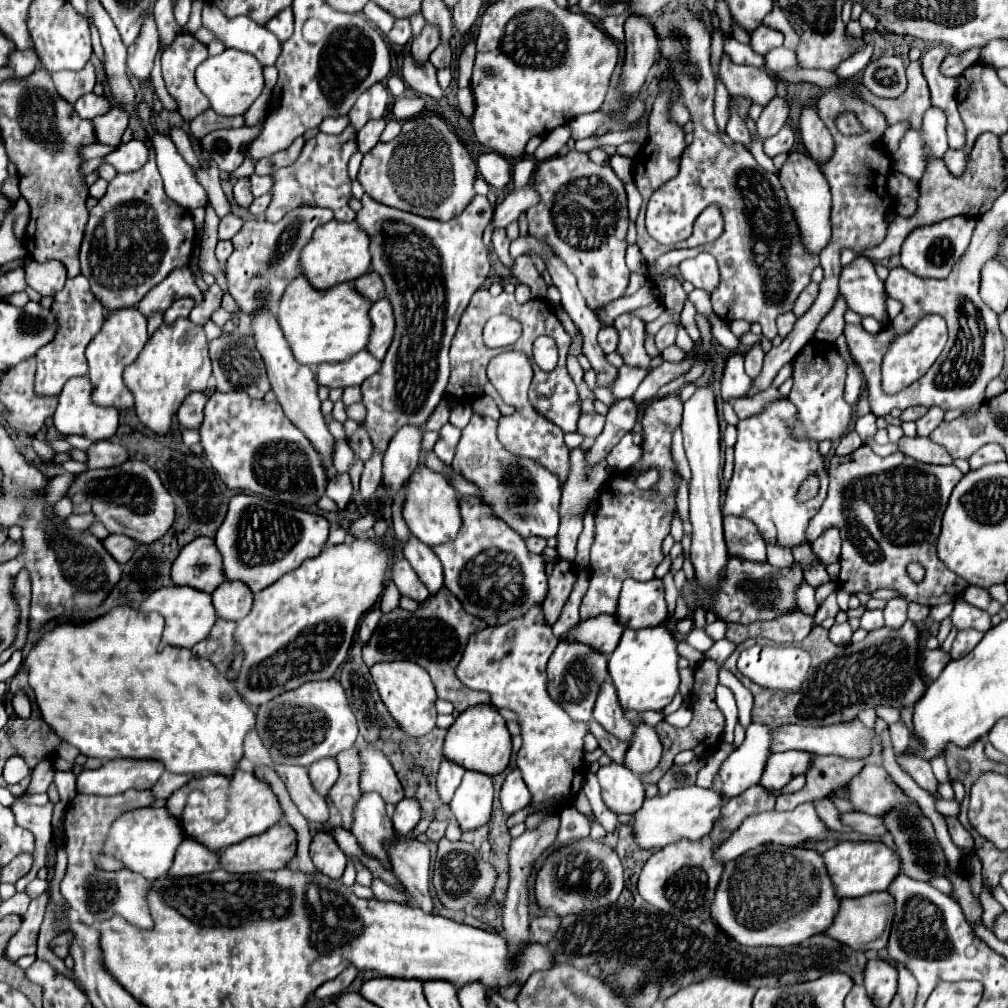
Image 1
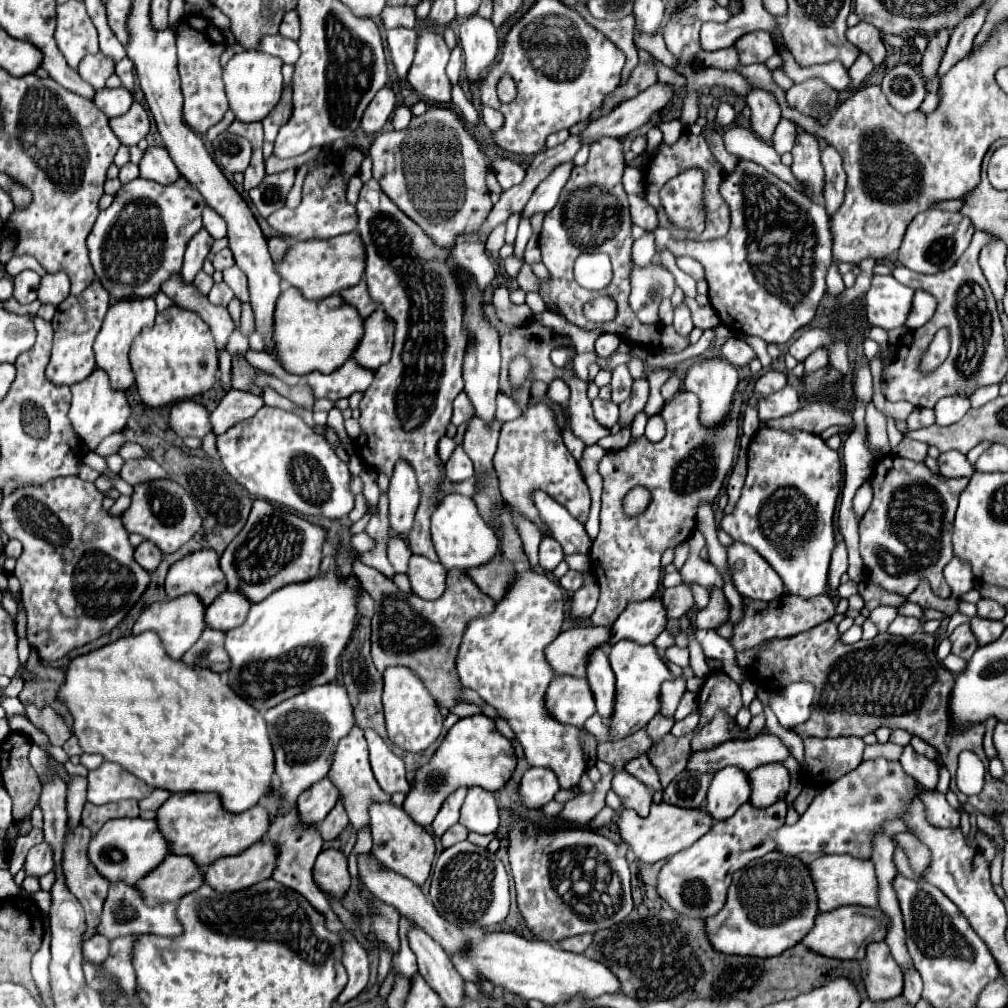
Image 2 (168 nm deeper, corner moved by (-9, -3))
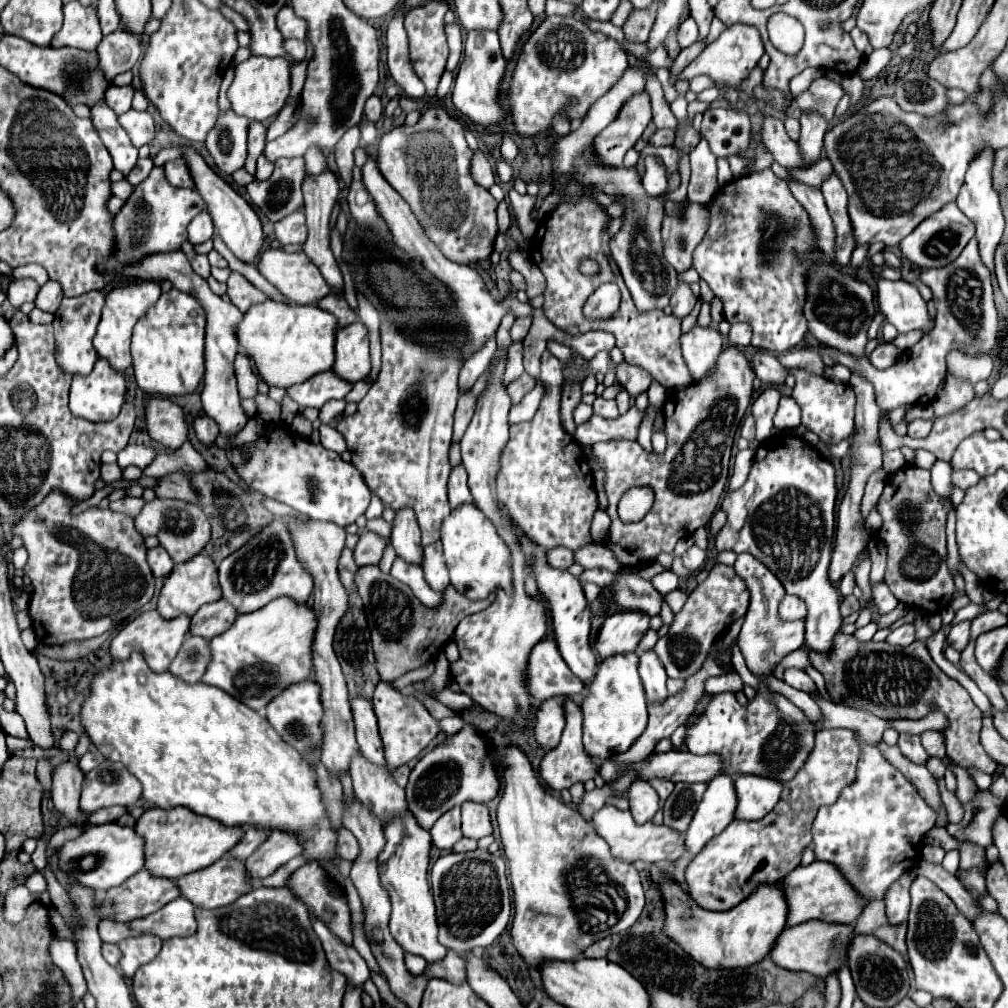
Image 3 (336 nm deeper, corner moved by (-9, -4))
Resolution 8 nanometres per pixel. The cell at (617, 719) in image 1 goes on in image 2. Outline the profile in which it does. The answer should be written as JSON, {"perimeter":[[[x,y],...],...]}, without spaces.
{"perimeter":[[[606,650],[594,652],[594,656],[590,656],[590,668],[586,672],[586,678],[590,680],[590,688],[594,688],[598,714],[604,720],[610,720],[614,714],[614,704],[616,704],[616,688],[614,688],[616,680],[610,668]]]}

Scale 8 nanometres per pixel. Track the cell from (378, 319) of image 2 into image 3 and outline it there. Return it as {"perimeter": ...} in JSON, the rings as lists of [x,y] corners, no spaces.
{"perimeter":[[[352,323],[344,329],[338,329],[336,331],[336,337],[334,337],[334,365],[332,365],[332,371],[342,377],[344,381],[348,383],[356,383],[360,379],[364,379],[368,373],[370,373],[370,349],[368,349],[368,329],[362,325],[362,323]]]}

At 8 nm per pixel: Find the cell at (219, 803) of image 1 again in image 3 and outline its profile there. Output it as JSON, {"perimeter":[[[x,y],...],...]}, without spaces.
{"perimeter":[[[148,809],[136,821],[134,829],[144,839],[144,867],[150,875],[166,879],[178,879],[210,867],[242,839],[242,829],[226,829],[220,821],[210,817],[194,817],[194,813],[186,813],[186,809]]]}

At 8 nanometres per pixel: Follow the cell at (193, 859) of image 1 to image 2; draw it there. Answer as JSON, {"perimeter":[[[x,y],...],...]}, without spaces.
{"perimeter":[[[168,856],[146,880],[140,880],[136,886],[142,888],[148,904],[158,900],[178,900],[186,892],[194,892],[204,884],[204,874],[190,856]]]}

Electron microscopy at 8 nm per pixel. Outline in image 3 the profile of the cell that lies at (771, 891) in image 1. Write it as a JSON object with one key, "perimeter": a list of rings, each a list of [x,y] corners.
{"perimeter":[[[672,873],[660,877],[660,893],[664,901],[664,935],[680,945],[694,961],[706,969],[736,969],[750,967],[770,953],[774,937],[786,923],[786,901],[780,881],[774,885],[760,885],[746,901],[728,911],[702,909],[686,889],[678,885]]]}

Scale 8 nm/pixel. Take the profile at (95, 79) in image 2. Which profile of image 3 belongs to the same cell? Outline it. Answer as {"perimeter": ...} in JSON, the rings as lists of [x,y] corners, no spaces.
{"perimeter":[[[116,29],[114,33],[102,37],[98,45],[98,59],[106,77],[114,79],[116,75],[130,71],[142,55],[140,37],[128,29]]]}

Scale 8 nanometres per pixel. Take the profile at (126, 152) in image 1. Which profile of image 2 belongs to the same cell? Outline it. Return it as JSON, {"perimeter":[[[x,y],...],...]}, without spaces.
{"perimeter":[[[148,146],[140,164],[140,176],[160,182],[160,184],[170,184],[174,182],[180,172],[176,168],[176,164],[172,162],[170,154],[166,152],[166,148],[158,148],[158,146]]]}

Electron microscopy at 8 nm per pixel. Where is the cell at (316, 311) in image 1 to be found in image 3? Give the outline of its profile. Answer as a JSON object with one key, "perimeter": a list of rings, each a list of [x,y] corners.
{"perimeter":[[[266,299],[244,313],[244,319],[236,325],[234,333],[240,349],[254,359],[260,379],[268,387],[288,389],[334,365],[334,317],[316,305],[286,305]]]}

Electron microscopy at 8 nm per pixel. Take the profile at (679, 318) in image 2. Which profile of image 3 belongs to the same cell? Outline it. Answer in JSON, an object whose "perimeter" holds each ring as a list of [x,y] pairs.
{"perimeter":[[[678,279],[678,287],[676,287],[674,295],[670,297],[670,307],[672,307],[674,315],[680,317],[680,319],[684,319],[692,311],[694,303],[696,303],[696,295],[692,293],[690,285]]]}

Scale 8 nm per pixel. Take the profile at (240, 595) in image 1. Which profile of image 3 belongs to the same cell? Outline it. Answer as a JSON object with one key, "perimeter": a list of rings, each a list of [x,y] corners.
{"perimeter":[[[216,601],[216,603],[202,605],[192,615],[188,635],[198,635],[198,637],[204,637],[204,639],[212,639],[212,637],[224,633],[226,629],[230,629],[234,619],[236,619],[234,607],[226,605],[226,601]]]}

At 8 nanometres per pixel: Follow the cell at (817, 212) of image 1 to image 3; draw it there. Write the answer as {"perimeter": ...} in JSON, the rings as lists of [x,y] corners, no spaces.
{"perimeter":[[[810,111],[810,113],[802,113],[800,125],[802,125],[802,133],[800,133],[800,139],[798,139],[800,151],[804,155],[806,165],[812,165],[814,161],[820,159],[822,139],[824,139],[824,133],[828,129],[828,123],[826,123],[824,117]]]}

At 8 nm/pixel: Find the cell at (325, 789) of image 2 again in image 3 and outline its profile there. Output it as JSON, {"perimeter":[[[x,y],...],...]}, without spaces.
{"perimeter":[[[272,833],[252,853],[252,857],[244,861],[246,875],[250,879],[264,879],[300,853],[302,849],[298,849],[298,841],[294,841],[294,837],[286,837],[286,833]]]}

